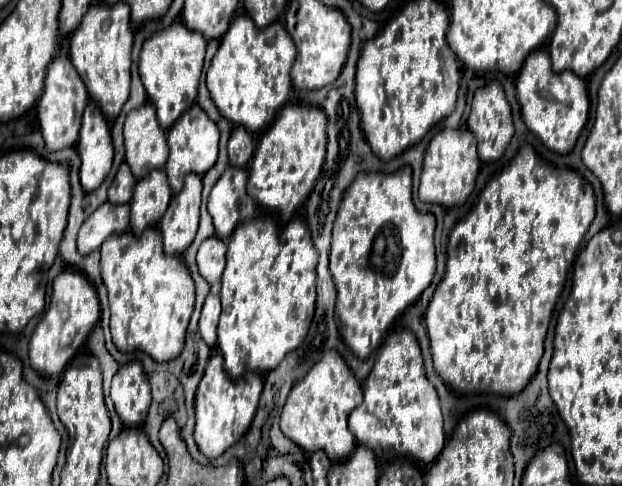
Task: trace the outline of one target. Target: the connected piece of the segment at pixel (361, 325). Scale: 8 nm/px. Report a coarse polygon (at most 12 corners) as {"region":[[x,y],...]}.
{"region":[[411,167],[361,173],[329,269],[337,325],[367,359],[435,273]]}

